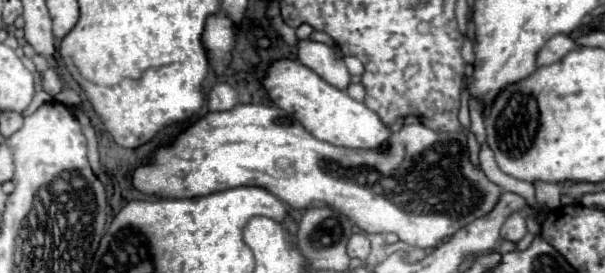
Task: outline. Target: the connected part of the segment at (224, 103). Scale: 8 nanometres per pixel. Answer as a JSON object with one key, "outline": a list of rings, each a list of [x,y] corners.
{"outline":[[[220,82],[216,84],[210,92],[208,92],[208,100],[206,100],[206,108],[210,112],[222,112],[222,110],[230,110],[236,106],[236,92],[230,84]]]}

